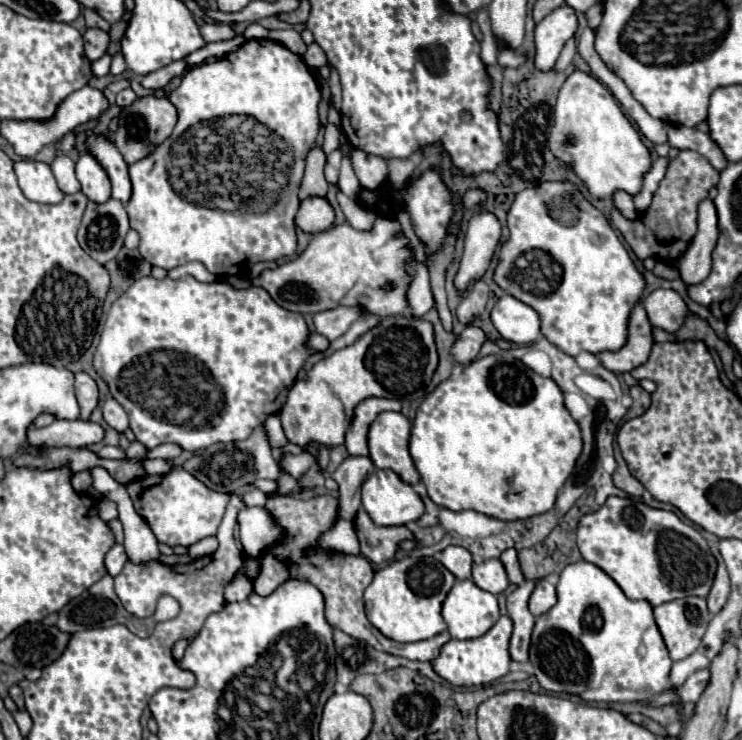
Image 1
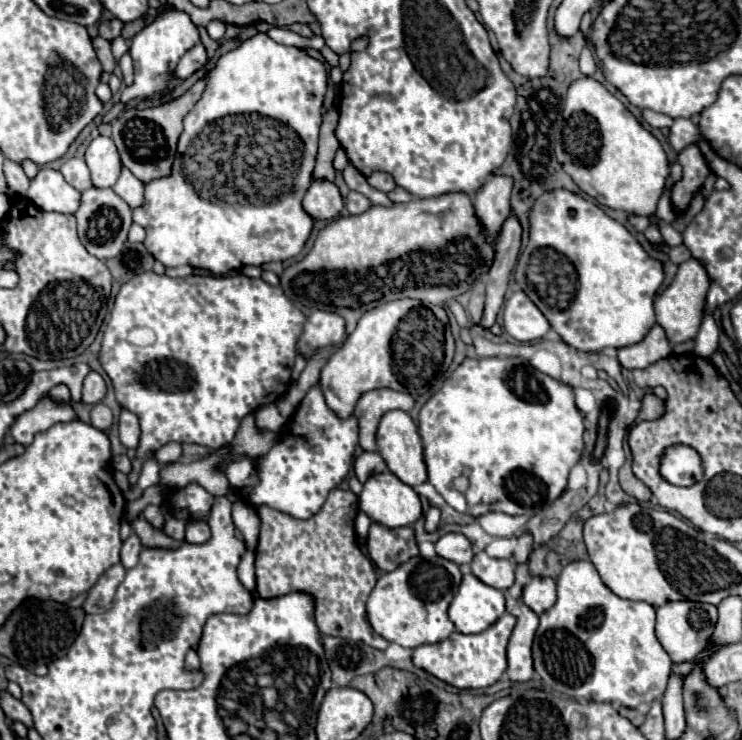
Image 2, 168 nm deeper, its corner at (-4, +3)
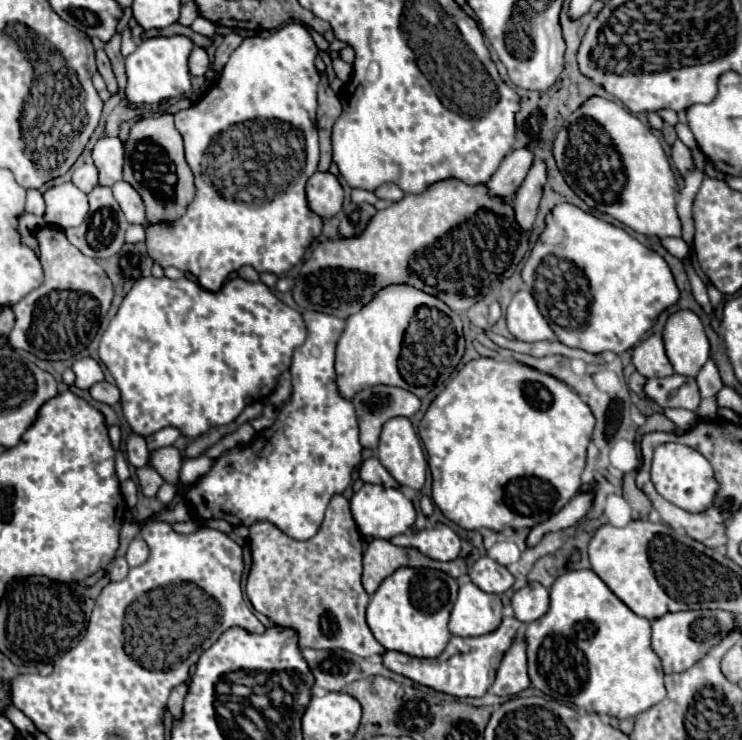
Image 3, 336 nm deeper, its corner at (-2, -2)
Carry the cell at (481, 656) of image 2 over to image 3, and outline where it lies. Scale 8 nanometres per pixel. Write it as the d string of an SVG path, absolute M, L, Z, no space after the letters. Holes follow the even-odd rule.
M505 617L503 623L499 625L499 629L495 629L493 633L487 633L481 637L451 637L445 651L435 659L417 659L417 657L399 653L399 651L385 651L385 653L381 653L381 659L389 671L399 673L399 675L403 675L419 685L431 687L435 691L441 691L441 693L447 693L447 695L453 695L459 699L483 697L487 693L487 689L493 685L493 679L497 675L503 655L509 651L513 641L519 637L521 629L523 629L521 621L517 621L515 617Z

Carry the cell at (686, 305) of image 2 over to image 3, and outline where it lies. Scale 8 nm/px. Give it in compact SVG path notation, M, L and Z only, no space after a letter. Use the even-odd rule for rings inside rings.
M693 311L673 313L665 323L663 339L675 373L697 377L711 355L711 345L701 319Z

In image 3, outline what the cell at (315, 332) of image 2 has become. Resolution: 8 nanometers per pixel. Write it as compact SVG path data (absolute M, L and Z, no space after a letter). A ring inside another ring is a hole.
M305 311L303 319L307 325L307 339L293 353L291 399L277 405L277 419L269 429L257 433L251 443L239 443L231 451L225 451L221 457L215 459L213 467L189 487L187 503L195 519L197 517L201 521L225 519L233 527L237 525L251 527L253 523L269 521L291 539L305 541L319 531L329 499L335 493L343 493L349 487L353 469L361 465L363 447L359 443L359 425L357 425L355 409L351 401L339 395L334 367L335 345L345 327L345 321L337 319L335 315L321 315L319 311Z

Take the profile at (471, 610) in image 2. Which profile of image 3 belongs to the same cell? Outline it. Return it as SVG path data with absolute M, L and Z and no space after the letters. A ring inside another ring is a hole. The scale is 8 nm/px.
M471 581L459 587L459 597L453 605L449 631L457 637L479 637L495 631L501 625L501 599L481 591Z

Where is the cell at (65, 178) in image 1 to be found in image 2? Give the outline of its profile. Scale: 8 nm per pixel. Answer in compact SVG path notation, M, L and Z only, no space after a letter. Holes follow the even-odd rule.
M69 158L69 160L65 160L63 166L61 166L61 174L79 192L83 192L83 190L93 186L91 178L89 178L89 168L87 168L83 158Z

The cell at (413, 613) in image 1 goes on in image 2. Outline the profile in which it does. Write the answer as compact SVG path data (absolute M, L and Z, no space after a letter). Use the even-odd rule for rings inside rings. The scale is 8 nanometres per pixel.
M415 556L403 566L379 576L367 600L367 620L379 636L403 648L417 648L421 644L445 640L455 630L447 616L447 608L459 584L461 572L457 564L447 562L445 558L427 560L423 556Z

